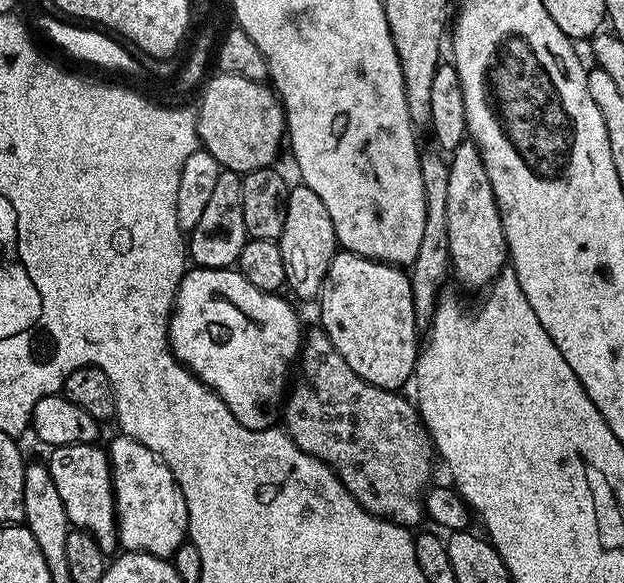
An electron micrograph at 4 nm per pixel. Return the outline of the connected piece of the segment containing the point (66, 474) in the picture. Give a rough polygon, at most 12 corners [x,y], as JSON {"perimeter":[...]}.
{"perimeter":[[95,443],[45,462],[72,528],[119,541],[111,460]]}

